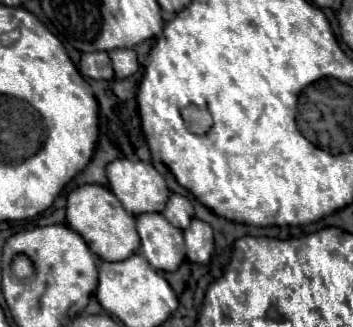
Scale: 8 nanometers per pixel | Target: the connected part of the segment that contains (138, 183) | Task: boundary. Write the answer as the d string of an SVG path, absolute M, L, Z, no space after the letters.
M118 158L108 164L106 174L110 190L130 214L138 216L164 210L170 190L150 162Z

